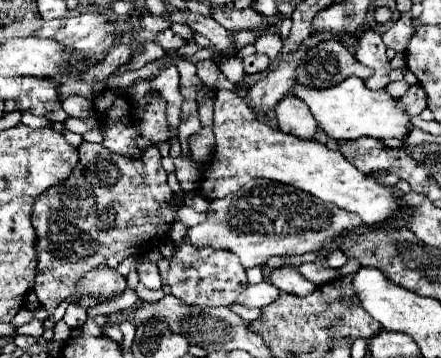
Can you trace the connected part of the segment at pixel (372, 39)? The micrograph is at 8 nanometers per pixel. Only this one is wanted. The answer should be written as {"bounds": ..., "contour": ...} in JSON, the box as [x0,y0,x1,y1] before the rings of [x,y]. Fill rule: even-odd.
{"bounds":[355,31,391,91],"contour":[[[363,31],[359,35],[355,57],[359,63],[375,69],[375,73],[369,79],[365,79],[369,89],[377,91],[377,89],[387,87],[391,65],[389,65],[389,59],[385,55],[385,43],[383,43],[381,35],[377,35],[375,31]]]}

